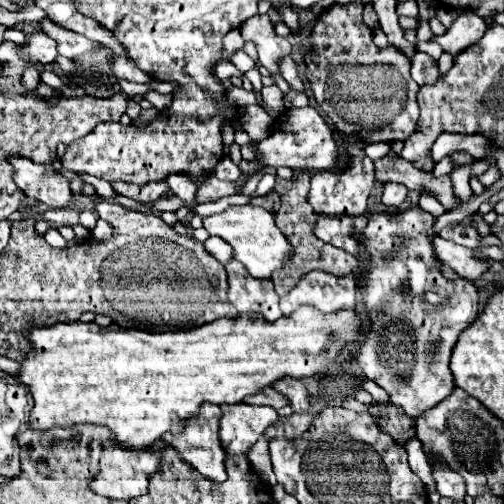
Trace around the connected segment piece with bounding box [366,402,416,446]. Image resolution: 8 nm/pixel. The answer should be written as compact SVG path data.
M370 402L366 412L376 420L378 428L392 436L392 440L396 440L400 446L416 436L416 420L412 420L400 406L392 402L384 406L378 402Z

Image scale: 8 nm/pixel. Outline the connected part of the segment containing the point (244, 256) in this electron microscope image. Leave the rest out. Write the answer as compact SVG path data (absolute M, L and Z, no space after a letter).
M230 206L222 214L204 218L204 228L212 236L224 238L232 246L232 254L252 276L272 276L276 268L284 266L284 258L290 252L288 240L274 224L274 214L258 206Z

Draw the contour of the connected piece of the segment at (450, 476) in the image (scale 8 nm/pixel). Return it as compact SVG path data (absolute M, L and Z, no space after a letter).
M434 460L432 462L432 476L436 480L436 488L438 488L440 496L464 500L464 496L466 496L464 478L458 472L454 472L452 468L448 468L448 464L444 464L442 460Z

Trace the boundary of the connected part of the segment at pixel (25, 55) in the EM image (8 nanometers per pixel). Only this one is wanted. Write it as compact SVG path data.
M36 32L36 34L26 36L26 42L18 46L16 54L26 62L52 64L56 54L58 54L58 50L56 50L56 42L52 38L48 38L42 32Z

